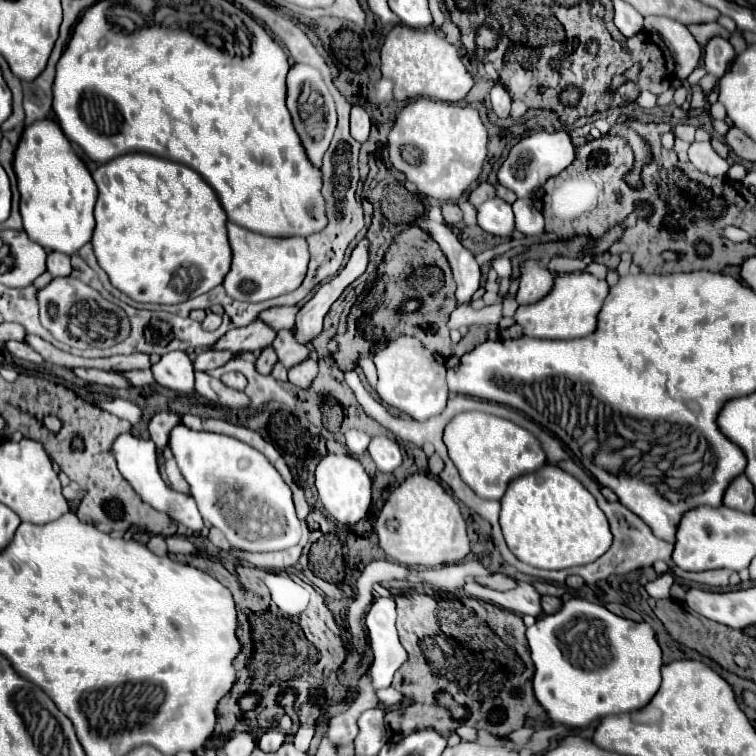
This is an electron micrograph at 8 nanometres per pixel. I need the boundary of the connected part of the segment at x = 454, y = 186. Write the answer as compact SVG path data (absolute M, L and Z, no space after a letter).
M418 98L404 106L388 132L388 154L396 170L414 182L422 196L438 200L458 200L480 176L486 158L488 134L478 110L458 104L444 104Z

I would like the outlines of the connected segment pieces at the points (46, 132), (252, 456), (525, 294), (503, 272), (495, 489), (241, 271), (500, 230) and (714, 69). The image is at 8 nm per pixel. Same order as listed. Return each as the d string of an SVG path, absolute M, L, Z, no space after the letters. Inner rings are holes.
M38 120L24 128L14 150L14 172L22 194L20 214L24 230L34 242L46 250L60 250L64 254L74 254L90 242L98 188L90 170L78 158L70 140L54 120Z
M182 422L170 430L168 446L174 454L174 460L182 472L184 480L190 484L190 494L194 496L202 518L208 524L220 528L226 534L226 538L230 540L230 544L234 544L242 550L250 550L250 552L252 550L254 552L272 552L272 550L290 548L300 542L302 522L296 518L294 504L292 504L292 492L286 486L286 482L278 476L276 468L256 448L252 448L236 438L224 436L224 434L190 430ZM232 488L238 490L240 498L248 506L252 506L252 502L268 502L268 506L272 506L272 514L274 514L272 516L274 530L270 530L268 534L236 532L236 528L226 520L226 510L222 510L222 506L228 502L224 494Z
M524 260L520 266L520 288L516 294L518 304L538 302L552 288L552 272L540 266L538 260Z
M506 256L494 258L492 268L498 272L498 278L508 278L512 274L512 264L510 264L510 260Z
M462 412L456 414L444 428L444 444L448 456L460 472L460 478L480 496L488 500L500 500L506 486L522 476L530 474L546 464L546 454L538 440L518 424L484 412Z
M228 222L228 242L232 248L232 266L224 278L224 288L230 298L244 302L262 302L296 290L308 268L308 242L306 238L270 238L250 232L238 224Z
M490 198L482 202L476 210L478 210L478 226L484 232L500 238L512 238L514 214L510 204L506 204L500 198Z
M714 36L714 38L706 44L706 48L704 48L702 64L704 64L704 68L706 68L708 74L714 74L716 78L720 78L720 76L728 70L728 66L730 66L730 62L732 62L734 56L736 56L736 54L734 54L732 44L730 44L726 38Z

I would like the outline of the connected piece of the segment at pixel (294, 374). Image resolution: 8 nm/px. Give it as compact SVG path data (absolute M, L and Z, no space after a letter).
M310 356L288 370L288 380L300 388L308 388L316 374L318 374L318 362L316 362L316 356Z

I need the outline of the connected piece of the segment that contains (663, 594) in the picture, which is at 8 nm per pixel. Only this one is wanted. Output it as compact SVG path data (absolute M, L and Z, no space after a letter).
M666 572L659 575L654 582L648 582L648 584L646 584L646 592L648 592L652 598L656 598L656 600L668 598L668 596L670 596L670 586L672 586L672 582L674 582L674 576L672 576L671 572Z

